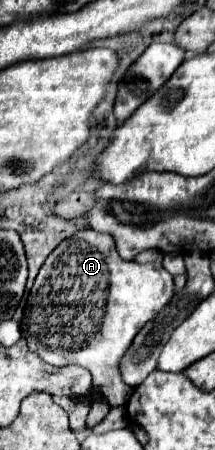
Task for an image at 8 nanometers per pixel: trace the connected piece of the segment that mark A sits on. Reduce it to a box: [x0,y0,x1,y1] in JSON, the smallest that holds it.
[21,230,173,406]

